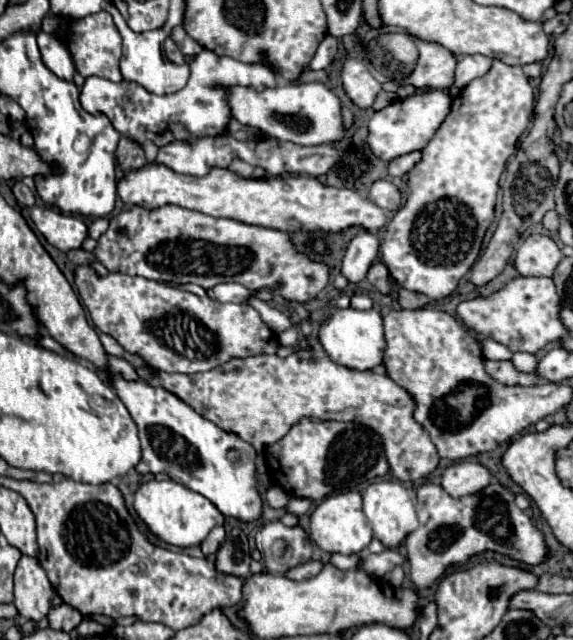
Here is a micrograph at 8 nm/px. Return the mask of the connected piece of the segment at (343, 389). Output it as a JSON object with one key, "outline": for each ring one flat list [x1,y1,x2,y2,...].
{"outline":[[320,345,310,351,294,351,284,359,278,355,232,359,214,371,198,375,158,371,158,377,148,379,148,383,166,387,208,421,248,441,258,453,282,439,298,419,312,417,372,427,382,437,392,475,400,481,430,475,440,461,428,431,414,421,416,403,406,389,386,375,336,365]]}

